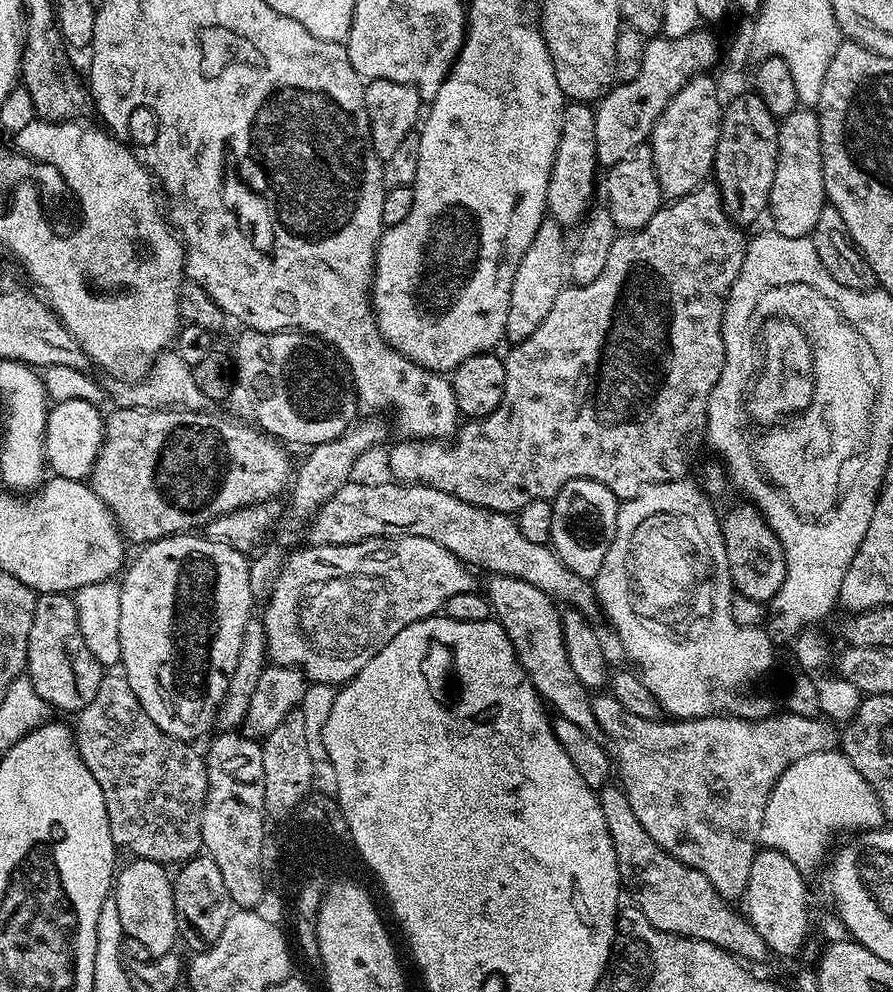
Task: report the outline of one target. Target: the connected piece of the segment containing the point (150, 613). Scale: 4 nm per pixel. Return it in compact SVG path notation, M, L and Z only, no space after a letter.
M203 534L164 536L160 540L153 540L143 545L139 551L140 553L133 560L131 557L130 563L123 569L118 580L121 586L121 613L119 615L118 633L118 639L121 642L120 663L125 666L126 674L130 678L130 688L134 690L142 710L146 710L146 714L150 714L150 722L154 722L154 726L158 726L158 730L162 730L167 736L173 736L175 740L187 741L192 738L188 736L194 735L196 727L200 724L200 712L196 707L199 706L200 699L204 696L204 688L216 683L220 683L220 686L227 685L230 679L229 674L236 669L242 638L244 637L244 627L248 625L248 621L253 615L252 588L254 588L254 582L248 573L250 560L245 553L234 550L228 544L214 542Z

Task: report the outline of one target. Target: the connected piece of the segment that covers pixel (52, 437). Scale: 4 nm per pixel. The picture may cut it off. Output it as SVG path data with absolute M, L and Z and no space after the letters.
M62 400L49 407L44 431L44 458L55 475L83 481L91 477L100 447L104 445L105 417L102 412L100 416L100 410L85 400Z

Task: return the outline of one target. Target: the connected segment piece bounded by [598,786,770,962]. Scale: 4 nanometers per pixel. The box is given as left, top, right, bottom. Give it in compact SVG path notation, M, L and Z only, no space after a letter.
M605 786L598 792L602 818L606 818L606 826L612 835L614 850L618 858L618 874L620 875L623 891L626 893L627 899L628 896L632 899L629 901L634 907L642 914L646 914L650 926L675 936L685 936L691 940L710 942L722 950L731 952L733 956L744 962L769 958L769 946L759 936L758 930L748 920L747 915L739 912L739 916L732 909L733 905L725 900L722 894L718 894L718 890L714 890L714 886L710 886L710 878L706 878L706 874L686 866L681 860L674 858L666 850L662 850L662 846L658 846L658 842L654 842L654 838L650 838L650 834L646 834L646 830L638 822L623 787L615 787Z

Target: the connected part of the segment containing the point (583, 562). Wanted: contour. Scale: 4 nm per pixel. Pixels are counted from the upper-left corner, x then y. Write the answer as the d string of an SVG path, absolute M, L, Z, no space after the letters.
M578 478L566 482L551 502L554 510L551 547L573 574L585 578L596 577L598 570L602 570L610 542L614 542L618 507L615 494L606 490L602 482Z

